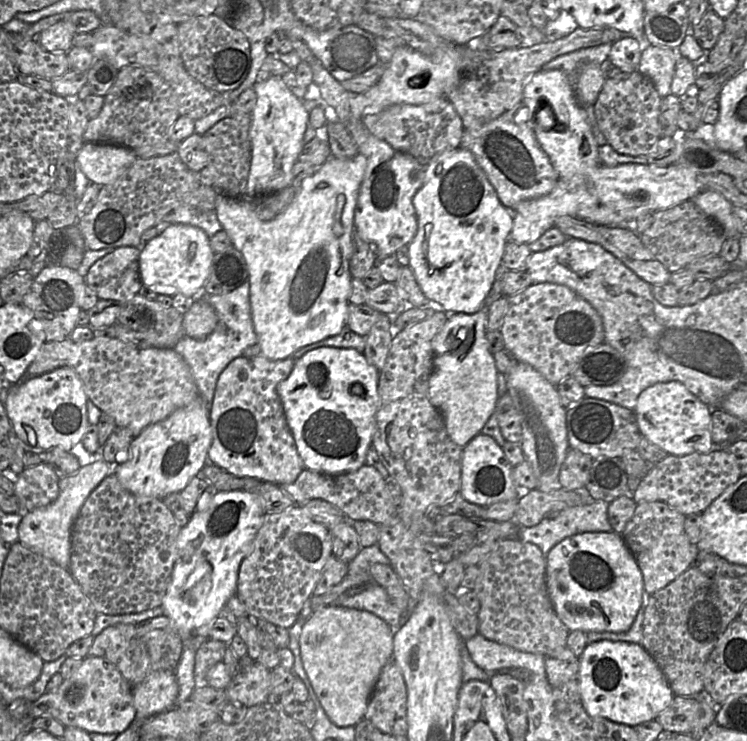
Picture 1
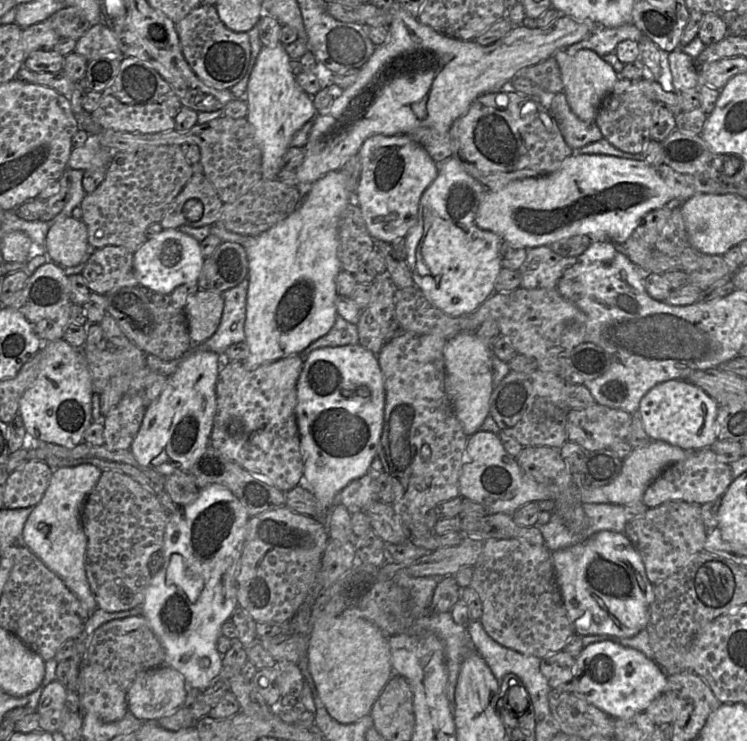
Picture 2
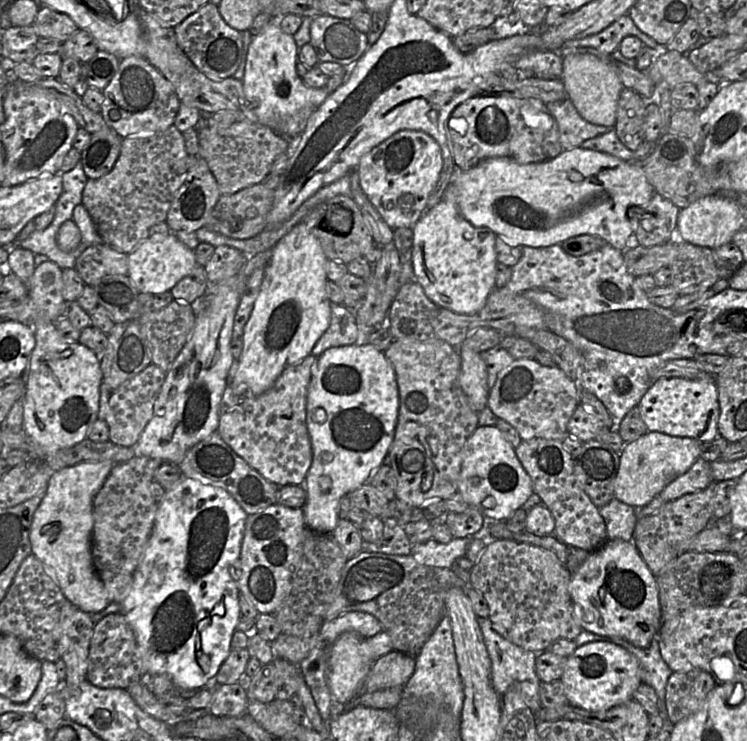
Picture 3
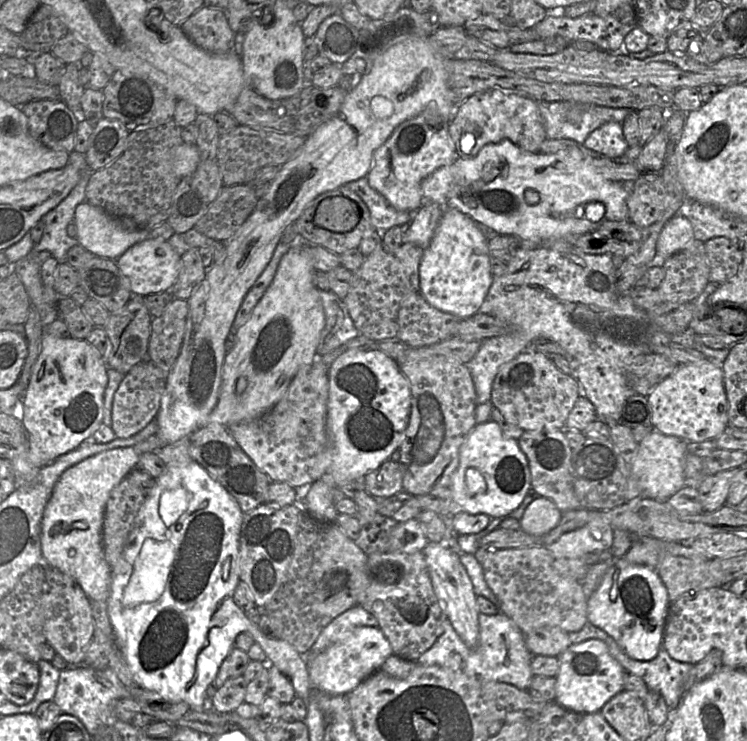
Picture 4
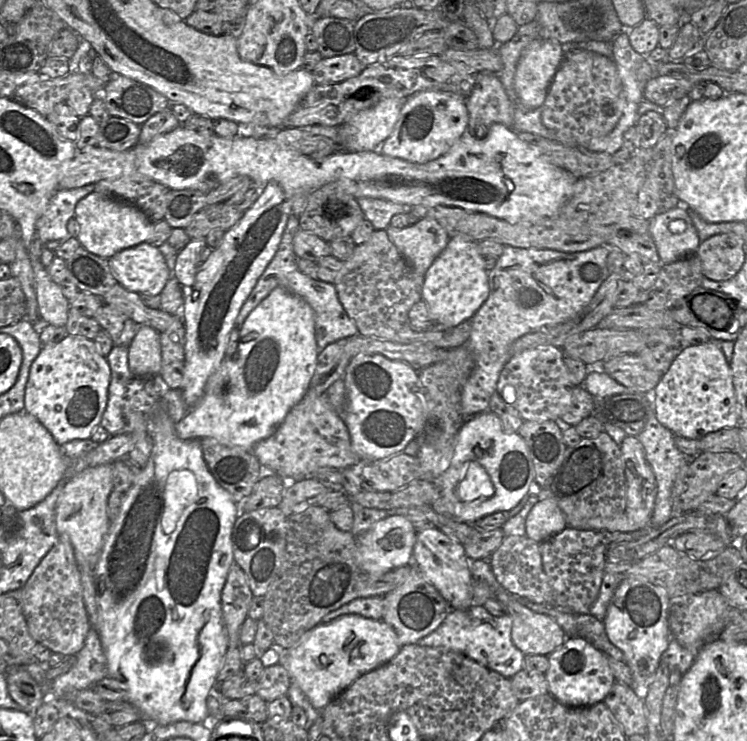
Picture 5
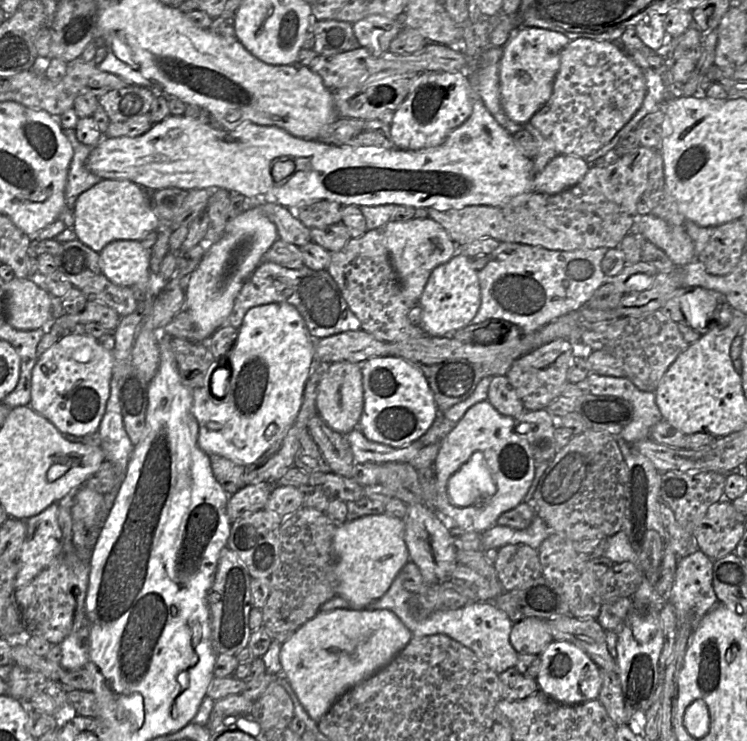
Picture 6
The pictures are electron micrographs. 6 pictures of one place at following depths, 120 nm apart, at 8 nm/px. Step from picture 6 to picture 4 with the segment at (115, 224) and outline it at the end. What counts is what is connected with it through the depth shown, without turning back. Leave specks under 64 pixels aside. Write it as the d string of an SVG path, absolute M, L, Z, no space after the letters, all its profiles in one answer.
M87 201L75 210L77 241L96 257L116 260L134 244L150 236L150 231L126 225Z

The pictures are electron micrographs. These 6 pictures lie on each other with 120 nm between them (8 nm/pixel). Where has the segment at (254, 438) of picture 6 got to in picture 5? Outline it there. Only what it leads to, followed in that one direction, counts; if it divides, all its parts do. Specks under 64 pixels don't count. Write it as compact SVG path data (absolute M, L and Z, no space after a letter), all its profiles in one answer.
M275 288L244 322L235 355L225 357L208 378L199 402L175 423L177 436L182 440L213 438L224 445L252 450L256 443L270 437L288 412L305 397L315 372L318 355L312 308L305 300L286 289Z

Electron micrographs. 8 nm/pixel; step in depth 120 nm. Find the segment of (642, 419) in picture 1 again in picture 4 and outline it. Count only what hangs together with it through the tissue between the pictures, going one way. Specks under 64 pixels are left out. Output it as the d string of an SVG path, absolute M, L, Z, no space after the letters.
M706 359L699 363L678 365L677 369L662 380L647 396L652 409L652 424L656 431L687 442L715 440L728 426L729 403L724 387L724 374L719 363Z

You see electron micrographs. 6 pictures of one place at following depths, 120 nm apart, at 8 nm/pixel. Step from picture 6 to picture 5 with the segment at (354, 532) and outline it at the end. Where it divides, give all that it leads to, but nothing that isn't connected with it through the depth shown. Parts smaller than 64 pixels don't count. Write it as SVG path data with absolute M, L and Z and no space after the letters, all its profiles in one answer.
M389 515L376 522L372 528L357 538L356 562L368 574L383 575L412 563L413 547L418 530L404 516Z

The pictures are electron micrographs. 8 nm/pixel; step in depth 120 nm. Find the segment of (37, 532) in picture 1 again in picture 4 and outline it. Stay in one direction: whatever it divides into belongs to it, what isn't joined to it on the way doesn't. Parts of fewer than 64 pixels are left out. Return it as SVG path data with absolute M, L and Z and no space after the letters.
M133 447L107 450L90 456L65 470L56 482L41 521L41 550L45 564L74 578L90 600L107 601L111 572L105 560L102 529L104 512L111 491L138 466L139 454Z

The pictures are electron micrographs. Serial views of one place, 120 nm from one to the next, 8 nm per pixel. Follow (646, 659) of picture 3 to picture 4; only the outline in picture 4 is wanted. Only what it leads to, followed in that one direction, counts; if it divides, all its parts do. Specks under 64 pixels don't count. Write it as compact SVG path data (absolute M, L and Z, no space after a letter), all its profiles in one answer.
M586 622L581 630L568 633L568 635L572 644L578 644L589 639L598 639L603 641L607 645L611 656L618 661L623 669L626 672L643 679L649 690L658 692L664 698L670 710L676 710L676 708L679 706L681 699L685 694L685 678L689 670L695 664L682 663L672 659L662 642L659 652L654 659L650 661L639 661L628 656L612 637L590 622Z

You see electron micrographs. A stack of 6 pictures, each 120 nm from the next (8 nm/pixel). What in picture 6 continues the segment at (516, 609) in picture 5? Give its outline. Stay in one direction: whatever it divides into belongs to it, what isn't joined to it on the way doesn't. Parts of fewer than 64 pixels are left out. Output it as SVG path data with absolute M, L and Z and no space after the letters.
M530 617L513 623L509 639L518 654L540 655L554 641L547 620Z

